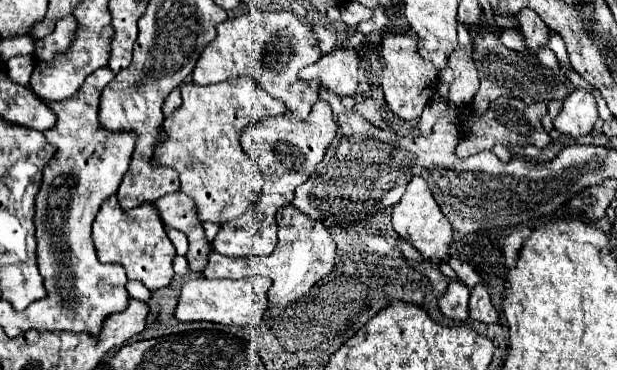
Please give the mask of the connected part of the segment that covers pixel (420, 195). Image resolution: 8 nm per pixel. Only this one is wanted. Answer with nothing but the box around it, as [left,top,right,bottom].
[393,177,453,259]

